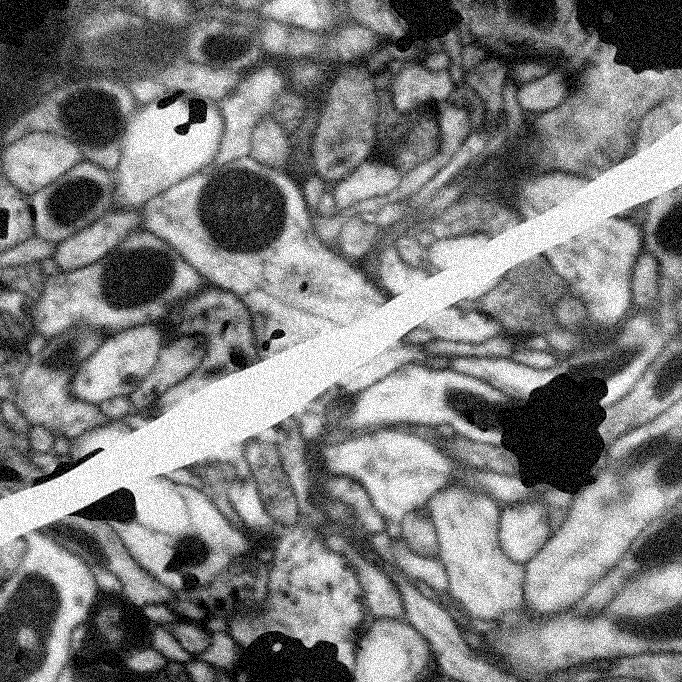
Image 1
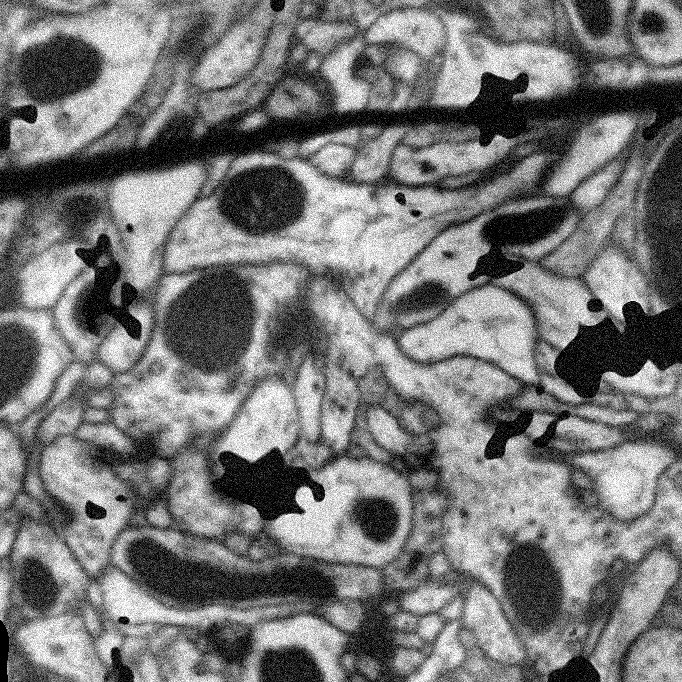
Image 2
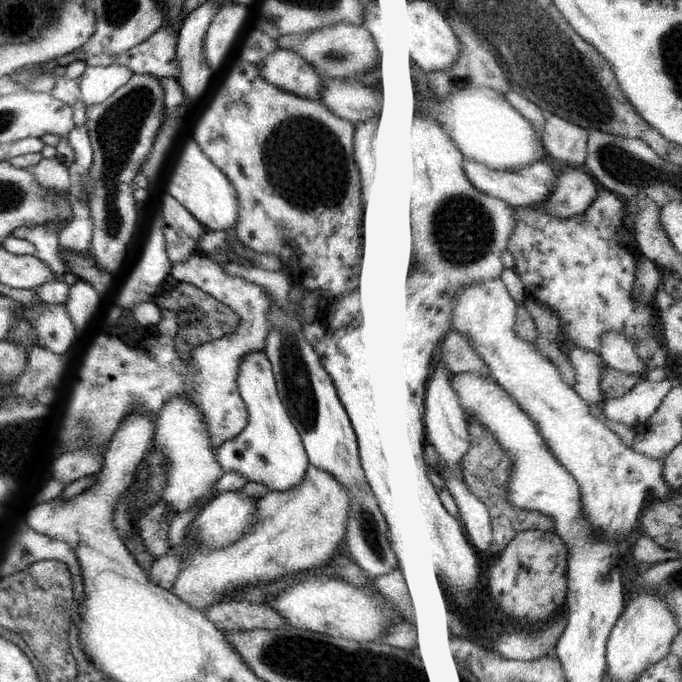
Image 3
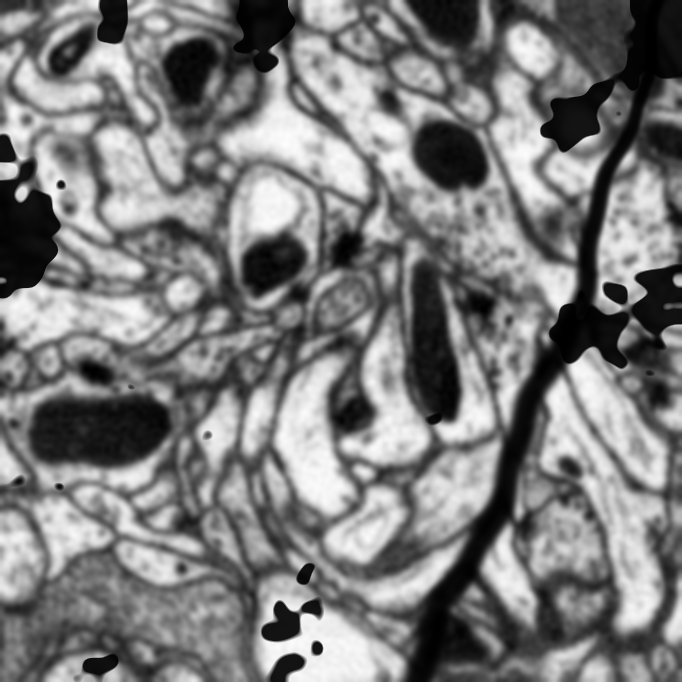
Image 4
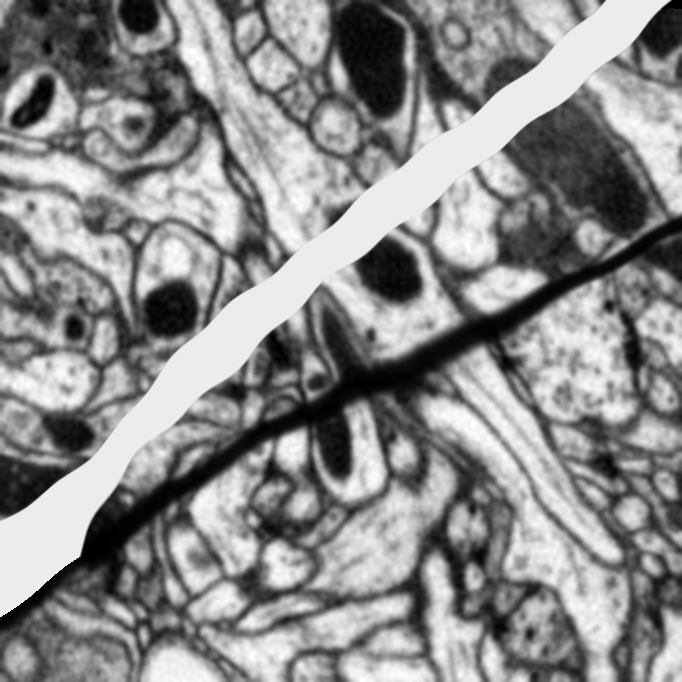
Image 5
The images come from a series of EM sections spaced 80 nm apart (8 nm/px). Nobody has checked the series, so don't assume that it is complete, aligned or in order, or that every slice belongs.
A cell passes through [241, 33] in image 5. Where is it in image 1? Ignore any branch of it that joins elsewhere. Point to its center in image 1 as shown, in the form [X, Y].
[121, 365]

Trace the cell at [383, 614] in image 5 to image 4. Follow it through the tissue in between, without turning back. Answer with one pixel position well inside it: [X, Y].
[398, 594]

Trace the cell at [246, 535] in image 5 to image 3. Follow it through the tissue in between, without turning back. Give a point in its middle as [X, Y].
[179, 436]

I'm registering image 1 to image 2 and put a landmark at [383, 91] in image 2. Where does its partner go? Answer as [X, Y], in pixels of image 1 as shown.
[429, 145]

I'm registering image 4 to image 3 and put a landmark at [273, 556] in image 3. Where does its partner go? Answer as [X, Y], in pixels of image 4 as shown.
[414, 549]

